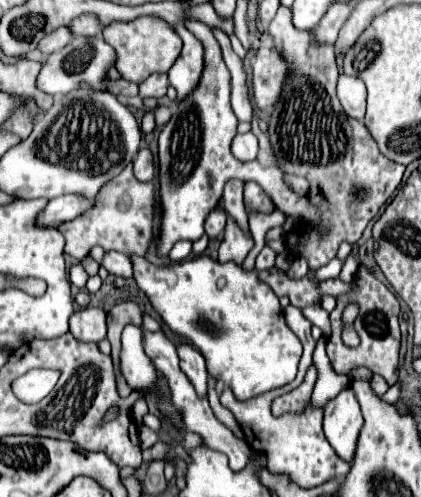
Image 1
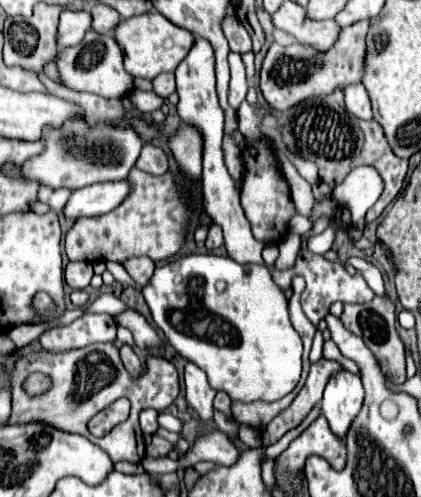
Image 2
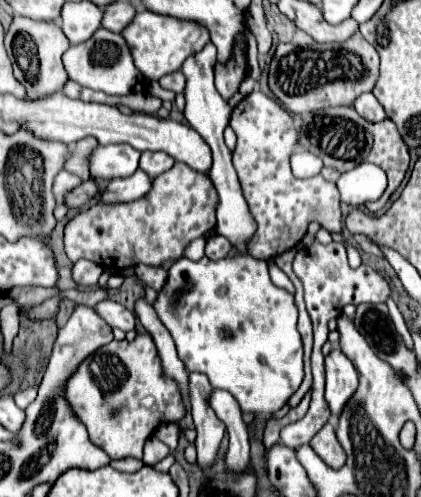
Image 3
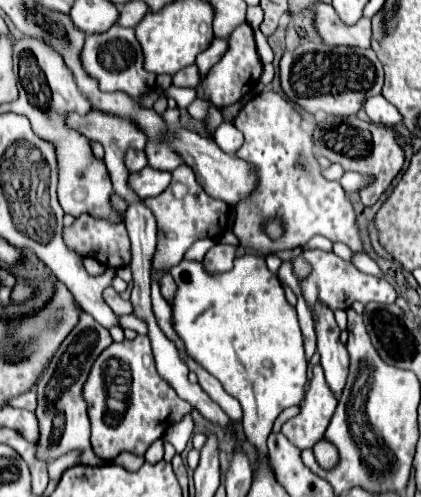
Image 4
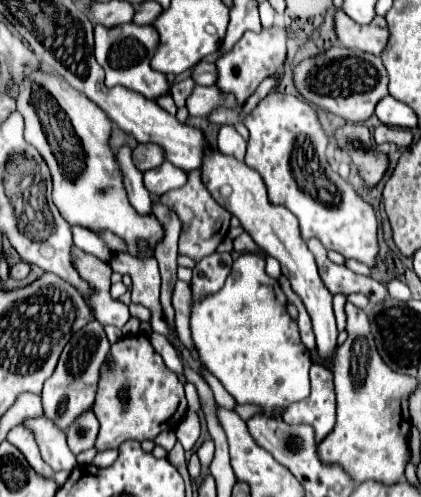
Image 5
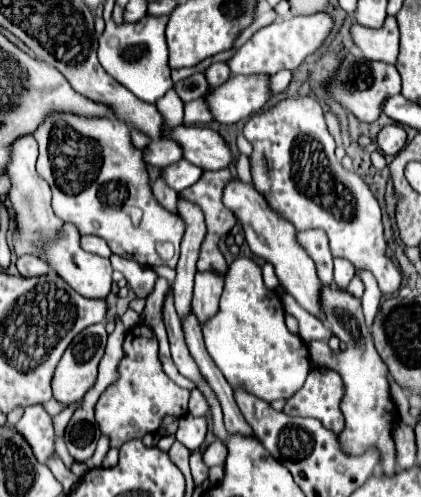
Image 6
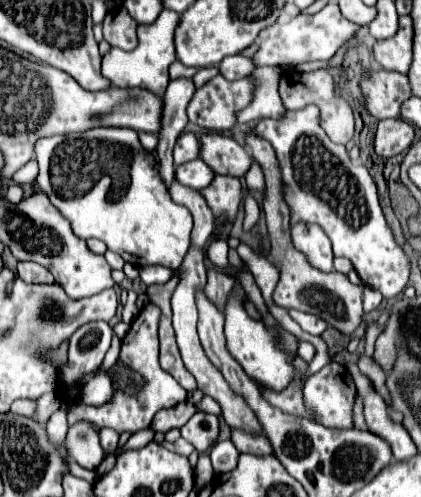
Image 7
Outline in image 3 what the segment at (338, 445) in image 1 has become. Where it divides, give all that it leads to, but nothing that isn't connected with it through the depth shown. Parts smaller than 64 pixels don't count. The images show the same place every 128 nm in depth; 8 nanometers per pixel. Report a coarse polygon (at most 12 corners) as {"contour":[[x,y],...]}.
{"contour":[[334,348],[326,356],[326,402],[340,416],[358,374]]}

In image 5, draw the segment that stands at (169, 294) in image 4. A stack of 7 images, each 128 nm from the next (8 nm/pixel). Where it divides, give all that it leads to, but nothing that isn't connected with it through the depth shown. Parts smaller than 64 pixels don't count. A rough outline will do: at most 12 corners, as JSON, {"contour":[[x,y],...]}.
{"contour":[[176,280],[172,290],[174,320],[180,340],[198,358],[190,338],[190,286]]}

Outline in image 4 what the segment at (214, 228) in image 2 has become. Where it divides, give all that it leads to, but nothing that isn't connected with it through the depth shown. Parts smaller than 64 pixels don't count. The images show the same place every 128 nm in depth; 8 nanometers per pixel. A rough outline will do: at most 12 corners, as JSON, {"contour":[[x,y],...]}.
{"contour":[[214,244],[206,256],[208,272],[232,268],[234,246]]}

